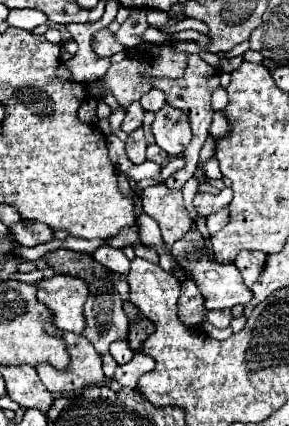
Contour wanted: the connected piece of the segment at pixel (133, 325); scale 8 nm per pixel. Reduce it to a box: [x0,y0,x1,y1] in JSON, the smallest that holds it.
[124,300,156,352]

